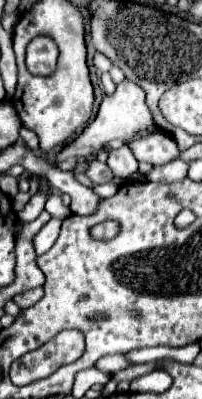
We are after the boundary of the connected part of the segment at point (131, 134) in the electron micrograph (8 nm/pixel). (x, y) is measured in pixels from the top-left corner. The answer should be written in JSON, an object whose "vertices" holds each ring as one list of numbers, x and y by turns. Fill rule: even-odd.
{"vertices":[[122,80,122,82,116,86,116,92,114,92,114,94,104,96,96,118,86,126,86,130,84,130,72,144,68,144,68,146,56,156,56,160,68,160,68,158,84,160,84,158,96,156,100,150,108,148,108,144,110,144,112,140,130,142,130,140,134,140,140,132,148,132,148,136,150,136,150,134,156,134,156,132,160,132,160,130,158,130,158,126,154,124,152,112,150,112,148,106,146,106,146,94,144,94,144,90,142,90,140,86,136,86,134,82,130,82,130,80]]}

